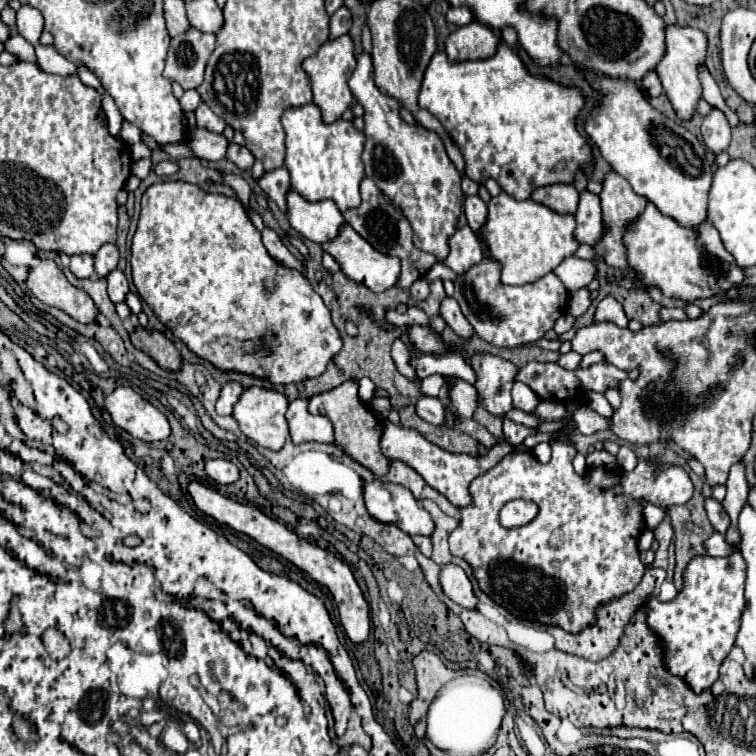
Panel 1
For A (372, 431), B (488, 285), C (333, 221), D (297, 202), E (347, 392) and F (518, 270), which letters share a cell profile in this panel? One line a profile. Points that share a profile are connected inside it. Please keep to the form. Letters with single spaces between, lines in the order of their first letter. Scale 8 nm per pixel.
A E
B
C D
F

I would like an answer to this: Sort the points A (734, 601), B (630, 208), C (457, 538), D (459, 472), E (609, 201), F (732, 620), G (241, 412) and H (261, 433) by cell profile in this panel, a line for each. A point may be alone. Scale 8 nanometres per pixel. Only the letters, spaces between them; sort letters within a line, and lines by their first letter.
A F
B E
C
D
G H

